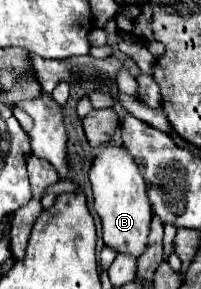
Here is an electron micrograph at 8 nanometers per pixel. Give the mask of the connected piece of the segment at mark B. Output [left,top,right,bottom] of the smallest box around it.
[89,144,151,256]

